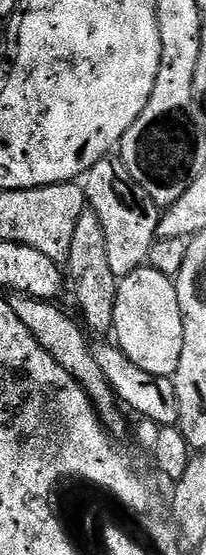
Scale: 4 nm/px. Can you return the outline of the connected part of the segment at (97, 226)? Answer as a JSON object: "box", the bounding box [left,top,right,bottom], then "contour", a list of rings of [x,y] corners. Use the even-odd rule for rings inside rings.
{"box":[65,207,120,333],"contour":[[[90,207],[84,209],[77,228],[73,231],[73,247],[69,247],[69,259],[65,262],[69,274],[69,285],[75,288],[75,299],[79,303],[79,313],[87,320],[86,328],[92,333],[112,332],[113,307],[117,307],[117,291],[120,278],[113,275],[109,267],[108,244],[105,243],[105,227]]]}

